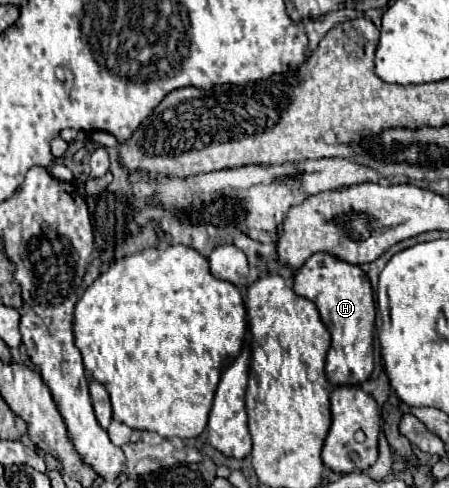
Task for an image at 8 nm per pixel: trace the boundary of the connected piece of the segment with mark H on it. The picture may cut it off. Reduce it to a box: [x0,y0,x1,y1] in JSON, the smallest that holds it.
[293,253,375,385]

